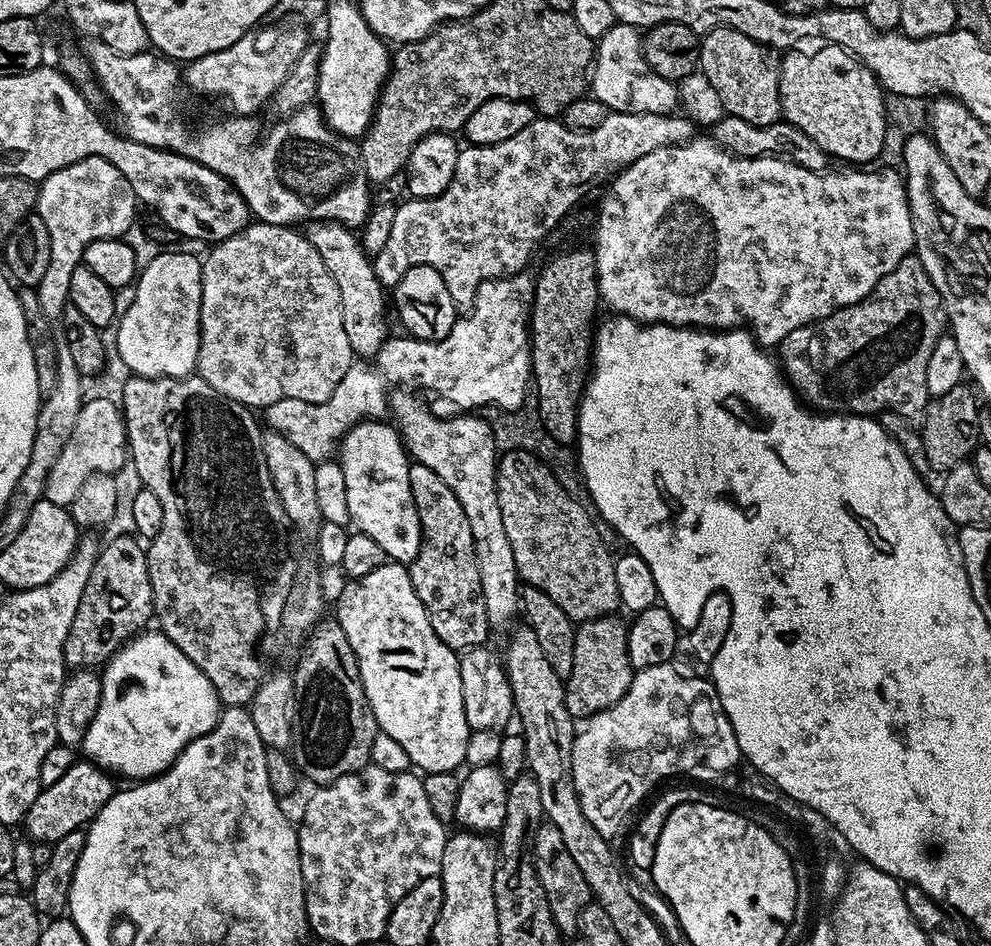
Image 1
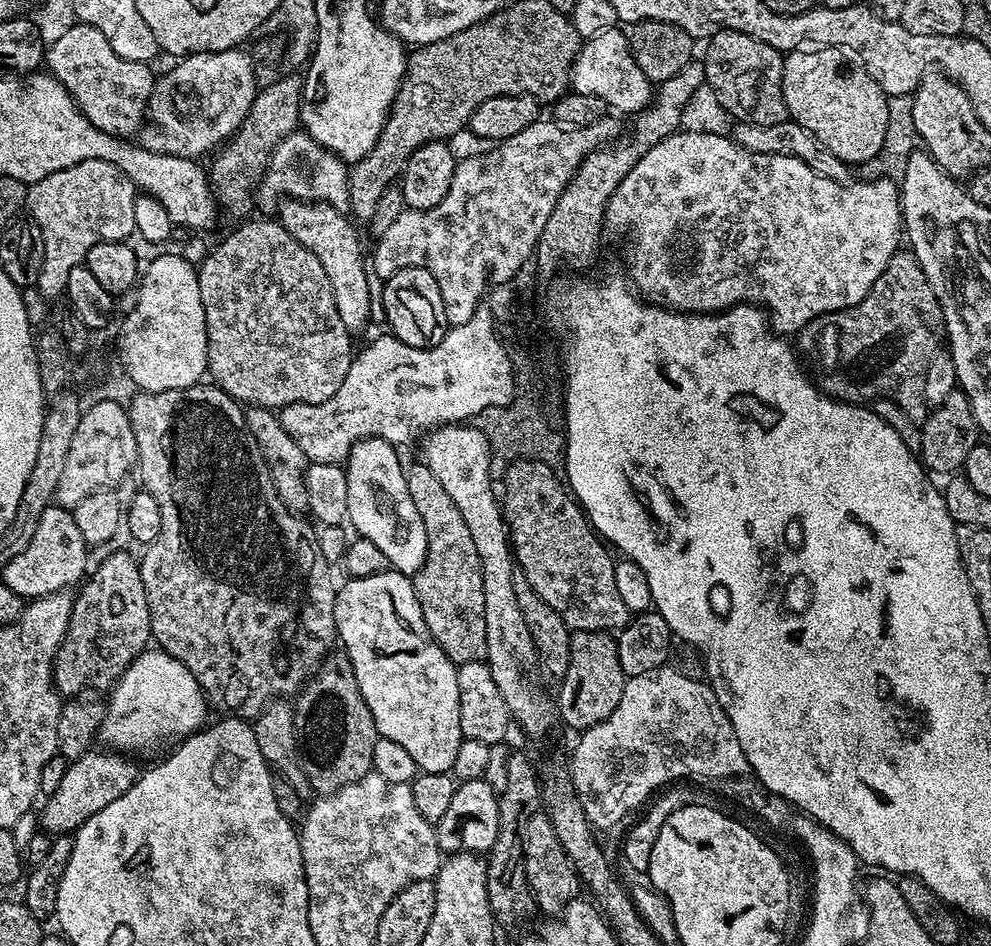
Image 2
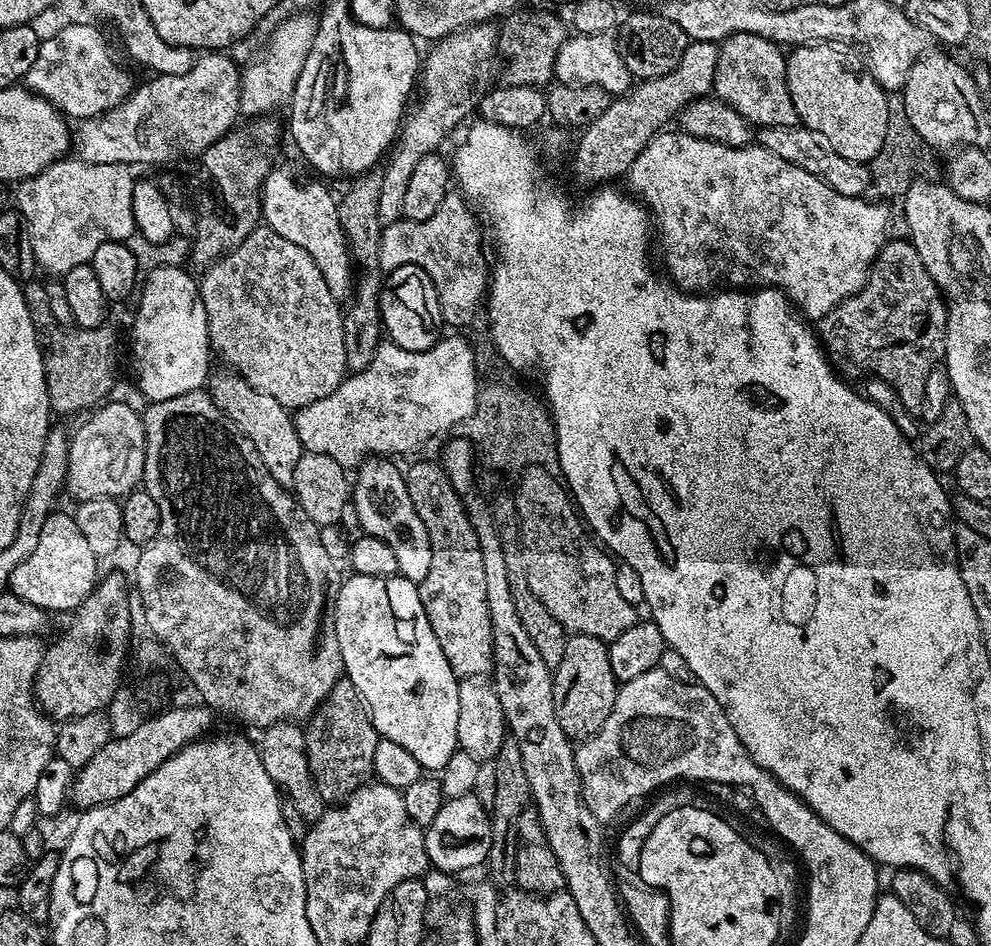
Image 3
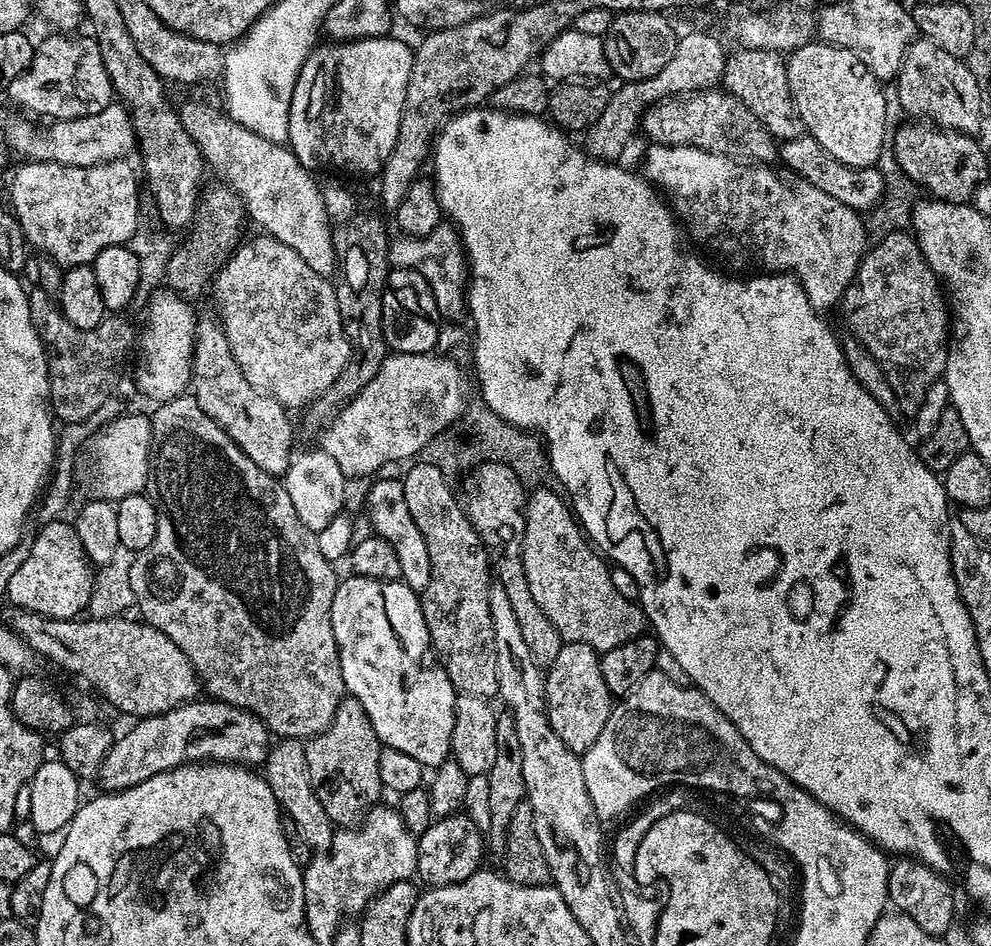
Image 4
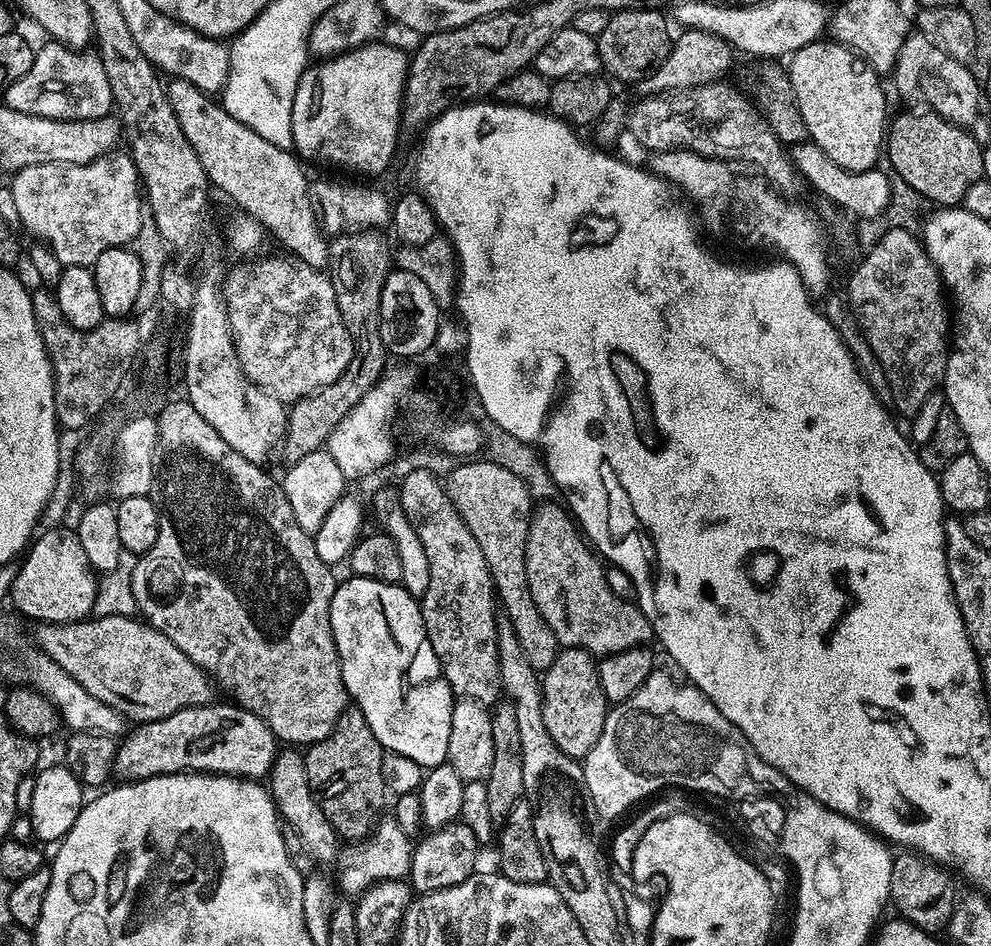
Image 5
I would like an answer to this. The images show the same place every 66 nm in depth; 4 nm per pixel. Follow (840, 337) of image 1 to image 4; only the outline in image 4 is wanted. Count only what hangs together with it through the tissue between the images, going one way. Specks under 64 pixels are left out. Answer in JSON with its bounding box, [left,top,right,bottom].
[842,231,950,418]

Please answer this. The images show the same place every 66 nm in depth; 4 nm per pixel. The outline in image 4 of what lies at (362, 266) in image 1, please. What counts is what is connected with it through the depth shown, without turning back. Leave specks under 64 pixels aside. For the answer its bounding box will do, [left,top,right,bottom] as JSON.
[178,100,338,277]

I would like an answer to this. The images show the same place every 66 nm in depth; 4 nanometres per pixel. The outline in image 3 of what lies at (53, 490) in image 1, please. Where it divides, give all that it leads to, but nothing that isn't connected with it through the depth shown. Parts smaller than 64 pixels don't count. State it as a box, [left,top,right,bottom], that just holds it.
[64,402,144,502]

